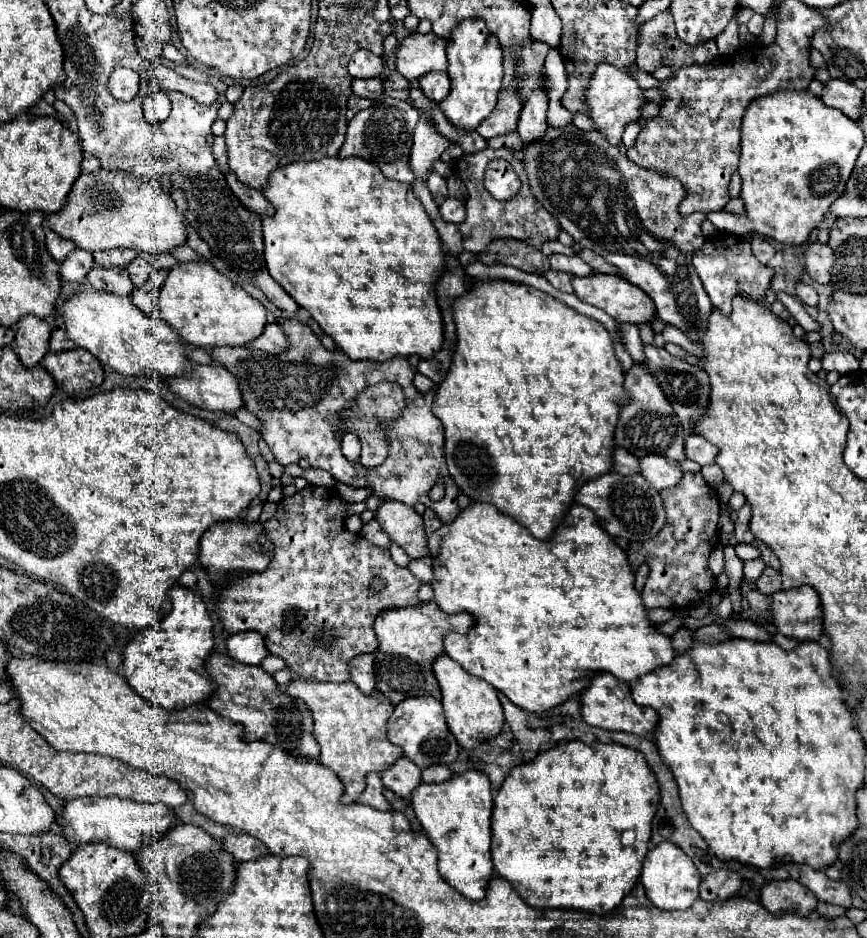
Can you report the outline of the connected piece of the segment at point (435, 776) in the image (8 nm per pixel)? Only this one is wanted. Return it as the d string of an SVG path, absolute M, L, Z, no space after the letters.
M430 766L430 768L422 770L422 780L426 784L440 784L450 778L452 778L452 772L446 766Z

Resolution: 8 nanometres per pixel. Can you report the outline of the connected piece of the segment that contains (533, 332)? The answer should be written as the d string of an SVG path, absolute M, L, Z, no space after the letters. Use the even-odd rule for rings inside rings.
M486 280L480 282L474 290L466 292L462 298L454 302L454 322L456 322L456 354L450 366L450 372L446 374L444 382L436 388L432 412L440 418L444 424L444 456L450 470L450 476L458 484L458 488L472 500L472 502L486 502L498 508L498 512L512 516L522 526L530 530L530 534L538 540L550 540L556 526L564 520L568 510L574 506L574 496L578 492L578 480L580 484L586 484L594 480L596 476L602 476L604 472L610 472L614 466L614 430L620 416L620 406L630 400L628 392L624 390L624 370L616 358L614 342L608 334L608 330L578 312L574 312L570 306L562 304L554 296L536 290L526 284L514 284L508 280Z

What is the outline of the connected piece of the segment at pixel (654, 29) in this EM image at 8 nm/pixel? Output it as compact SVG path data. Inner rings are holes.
M668 10L656 14L650 22L642 24L640 42L638 42L638 60L636 60L636 64L638 64L638 68L642 72L652 74L660 66L682 68L682 66L690 66L690 64L706 64L706 62L714 60L716 56L718 56L716 42L708 42L708 44L700 44L700 46L682 44L682 40L678 40L676 30L674 30L674 18L672 18L672 14Z

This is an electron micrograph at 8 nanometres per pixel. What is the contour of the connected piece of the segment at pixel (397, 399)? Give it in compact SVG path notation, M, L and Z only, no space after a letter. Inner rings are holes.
M380 382L380 384L368 386L364 392L360 392L356 398L356 404L352 404L344 412L344 418L342 418L344 424L340 424L340 432L357 433L361 442L360 462L363 466L374 468L384 462L389 448L384 430L385 424L392 418L398 418L398 414L404 406L406 406L406 398L404 398L402 388L392 382Z

